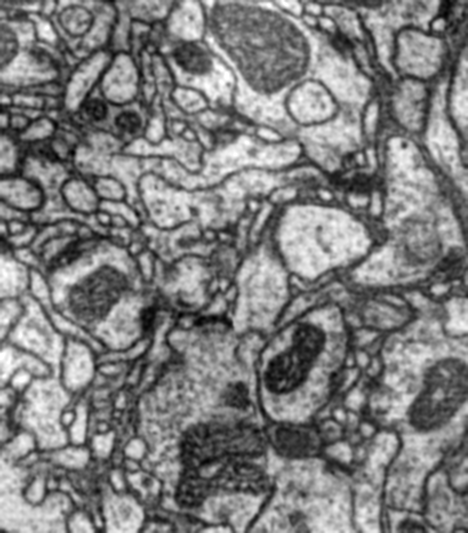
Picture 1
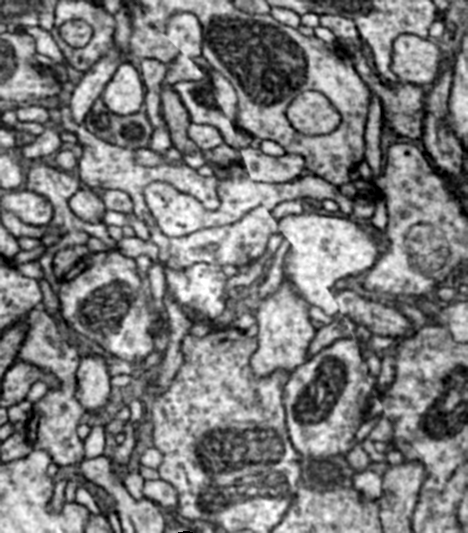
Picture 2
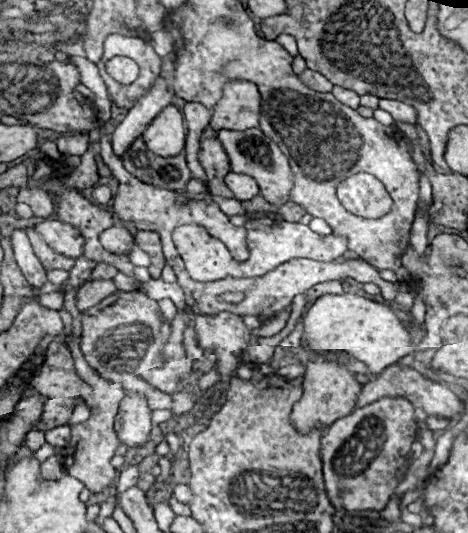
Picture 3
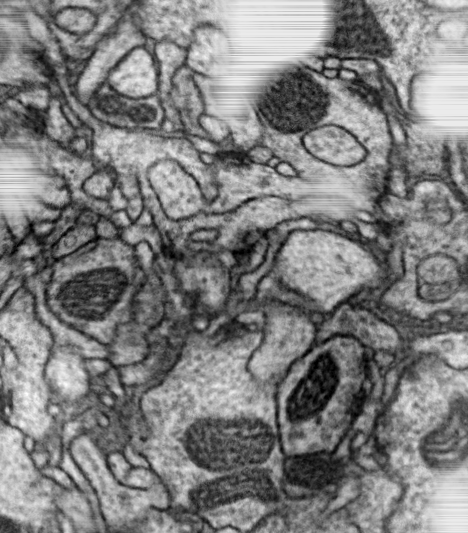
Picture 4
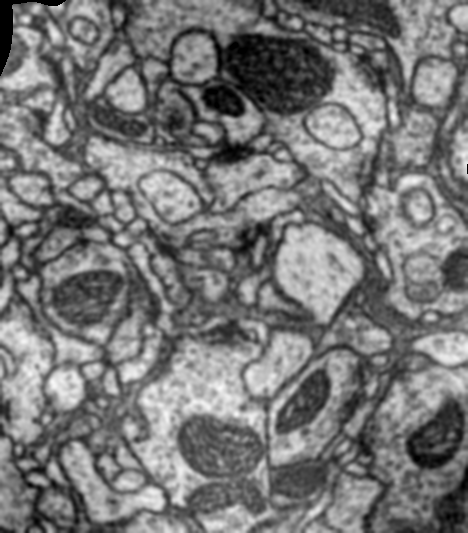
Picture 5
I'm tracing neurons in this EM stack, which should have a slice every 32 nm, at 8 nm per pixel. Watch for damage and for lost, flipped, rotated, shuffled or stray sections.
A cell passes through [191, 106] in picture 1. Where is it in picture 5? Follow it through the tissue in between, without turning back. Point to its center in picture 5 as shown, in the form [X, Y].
[213, 133]

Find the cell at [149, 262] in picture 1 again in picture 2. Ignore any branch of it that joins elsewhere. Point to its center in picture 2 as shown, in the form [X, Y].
[156, 274]

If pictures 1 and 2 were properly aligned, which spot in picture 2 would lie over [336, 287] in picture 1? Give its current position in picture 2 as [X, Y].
[345, 297]

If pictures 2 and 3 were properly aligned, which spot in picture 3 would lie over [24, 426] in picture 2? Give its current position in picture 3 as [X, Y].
[61, 450]

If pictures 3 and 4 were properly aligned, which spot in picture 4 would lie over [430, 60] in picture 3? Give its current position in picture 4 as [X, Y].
[390, 12]

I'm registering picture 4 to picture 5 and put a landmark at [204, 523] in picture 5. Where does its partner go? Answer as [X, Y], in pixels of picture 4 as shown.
[211, 518]

